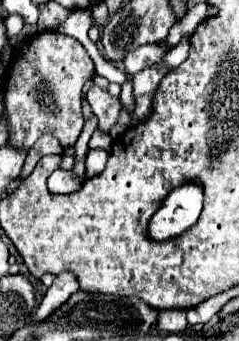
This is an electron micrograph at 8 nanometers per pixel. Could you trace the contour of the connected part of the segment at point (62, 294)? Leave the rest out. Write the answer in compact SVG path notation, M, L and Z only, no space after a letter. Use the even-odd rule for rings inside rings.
M65 271L65 273L61 273L61 275L57 275L55 281L53 281L53 285L47 289L47 293L45 293L45 297L43 297L43 301L41 301L41 305L39 305L39 309L37 309L35 317L33 317L33 321L43 321L45 317L49 317L49 315L51 315L55 309L59 309L77 289L79 289L79 281L77 281L77 277L75 277L73 273Z

